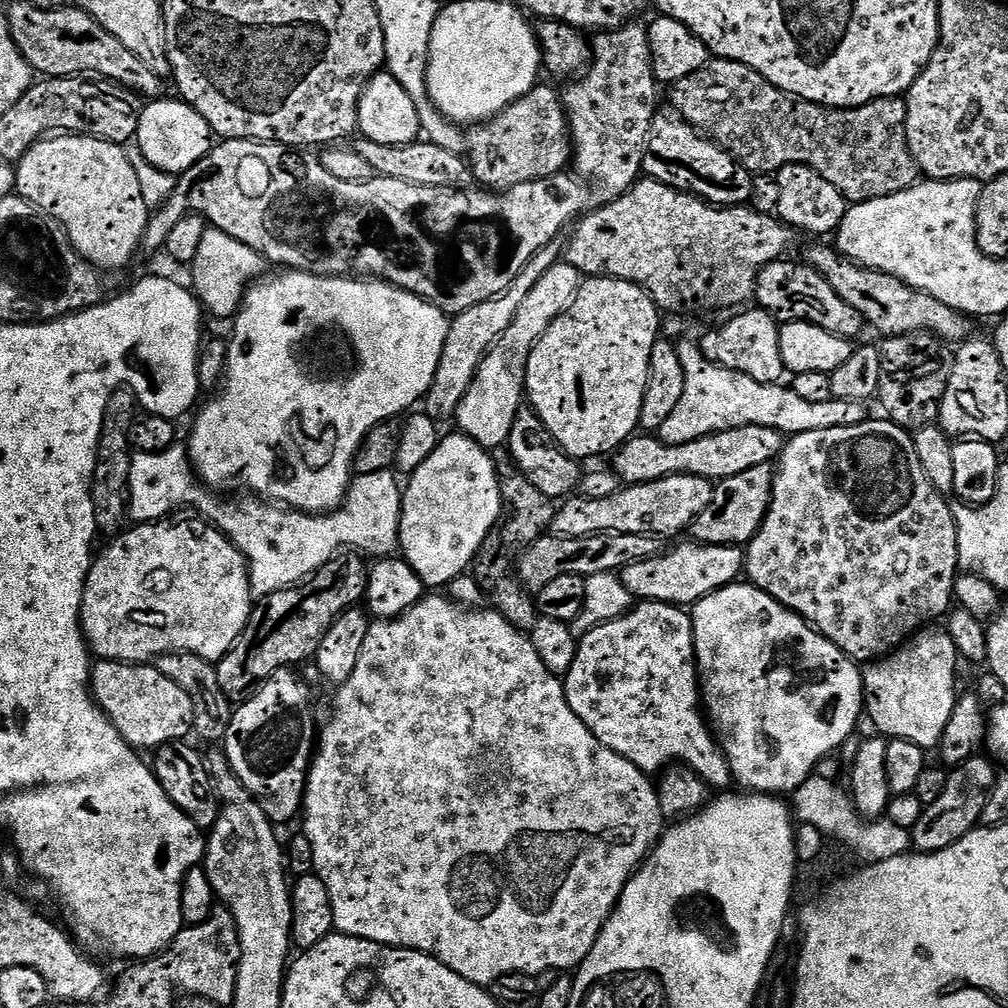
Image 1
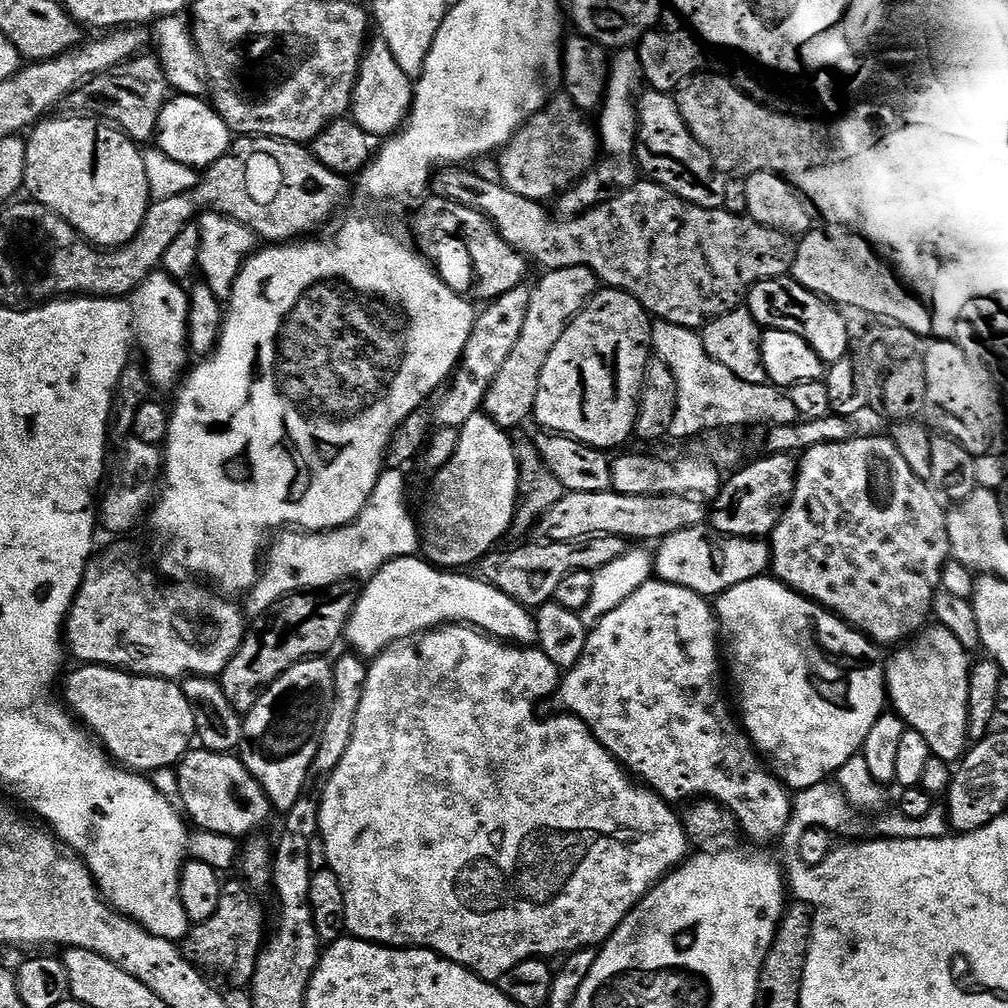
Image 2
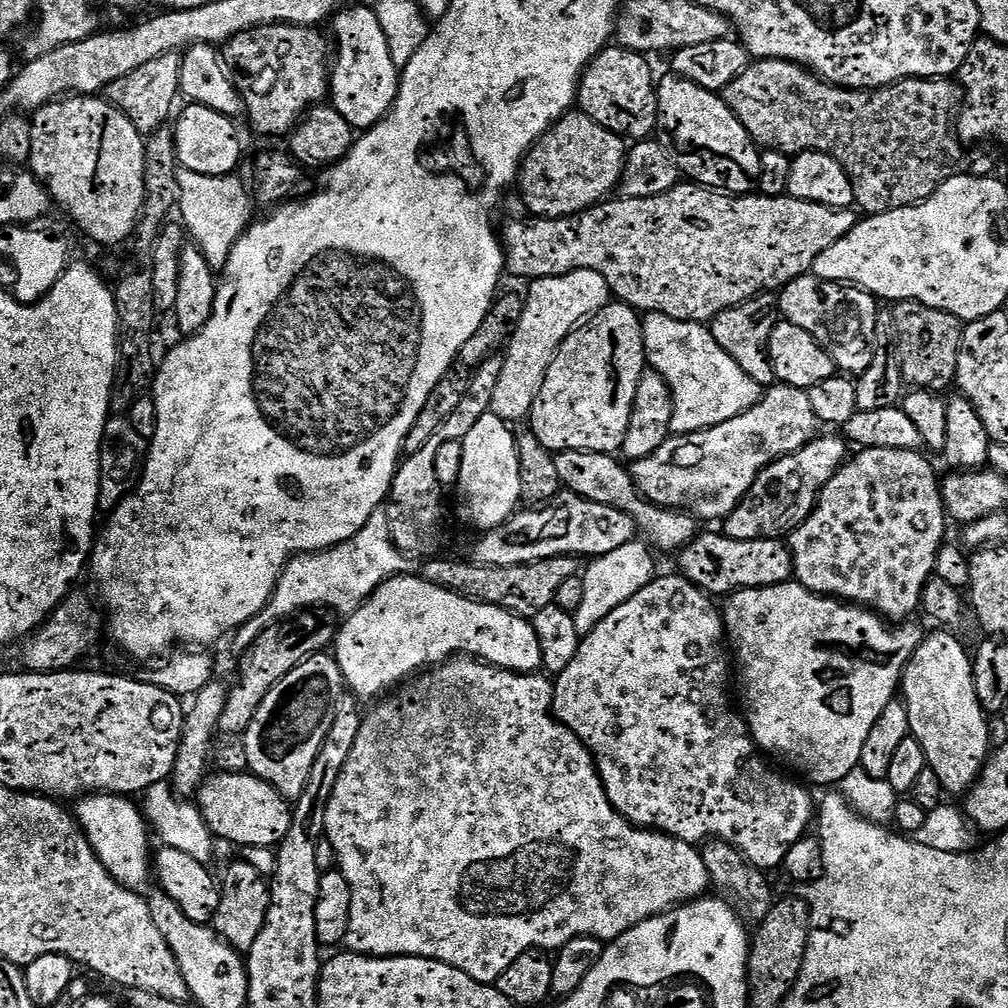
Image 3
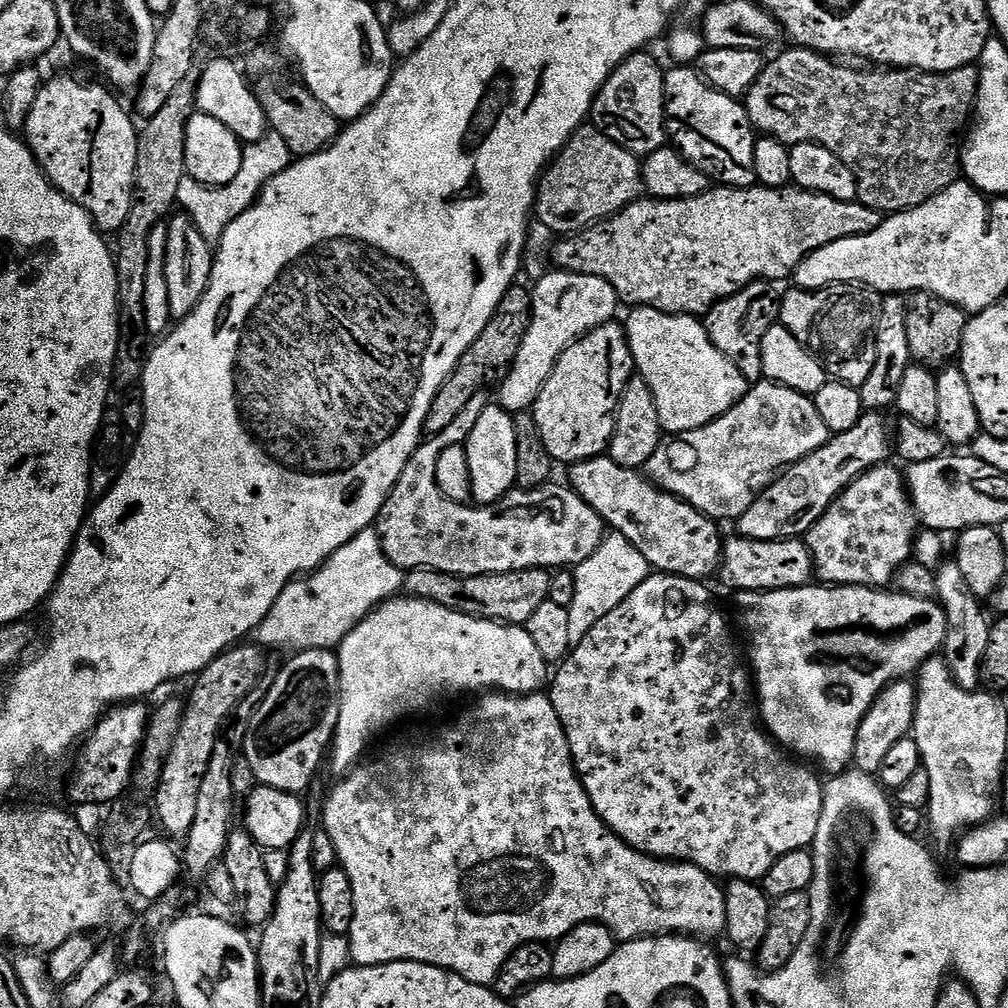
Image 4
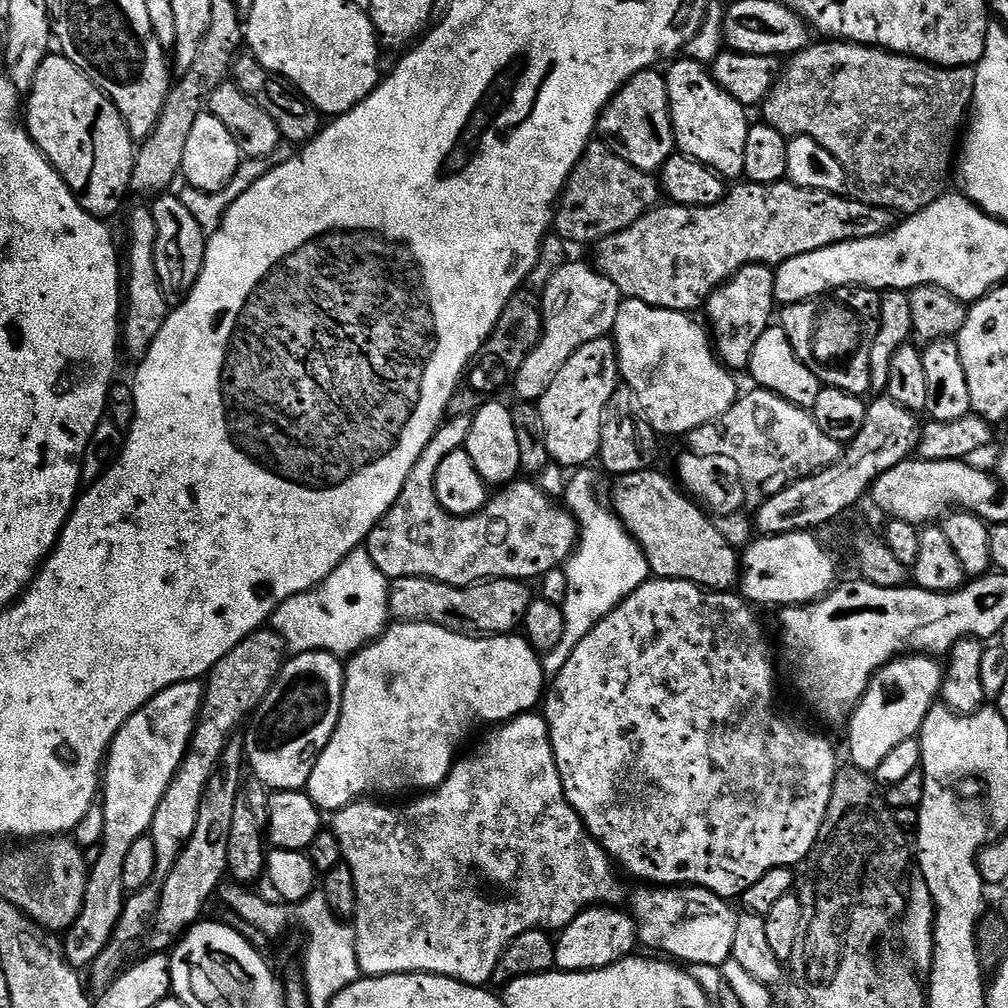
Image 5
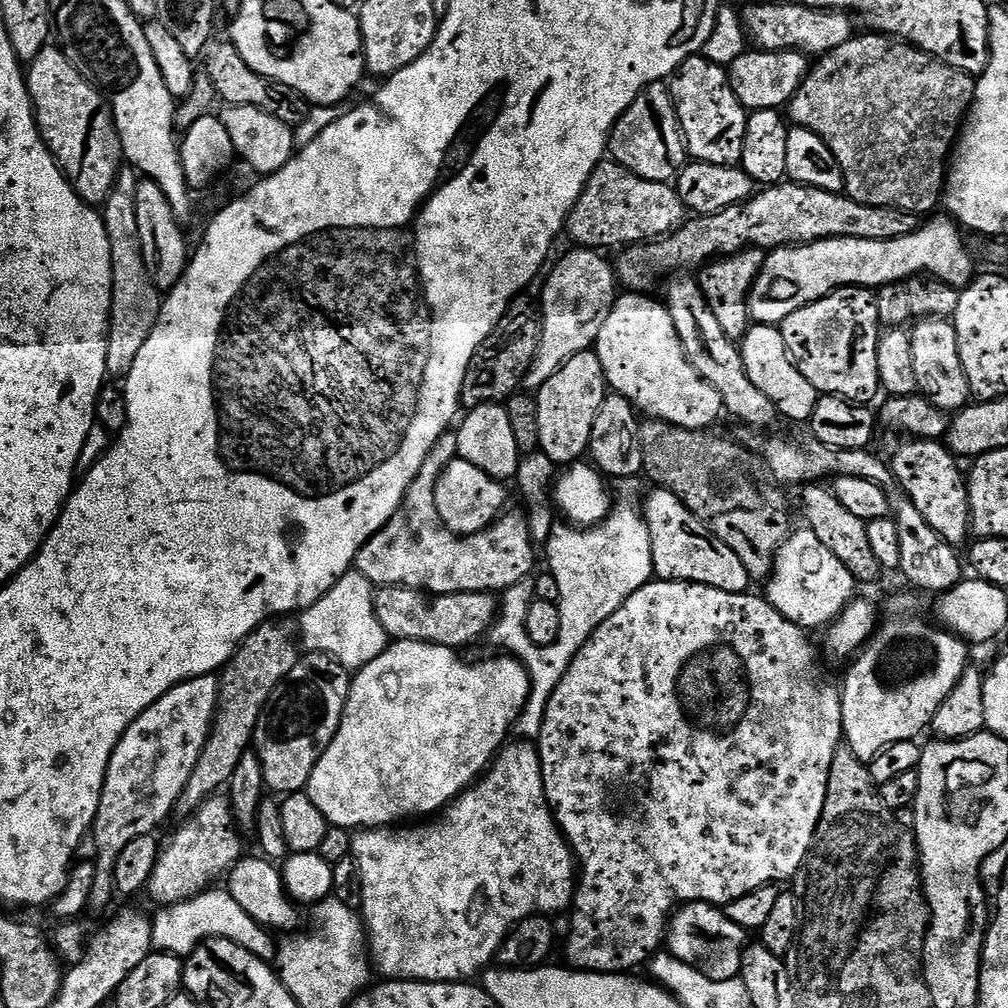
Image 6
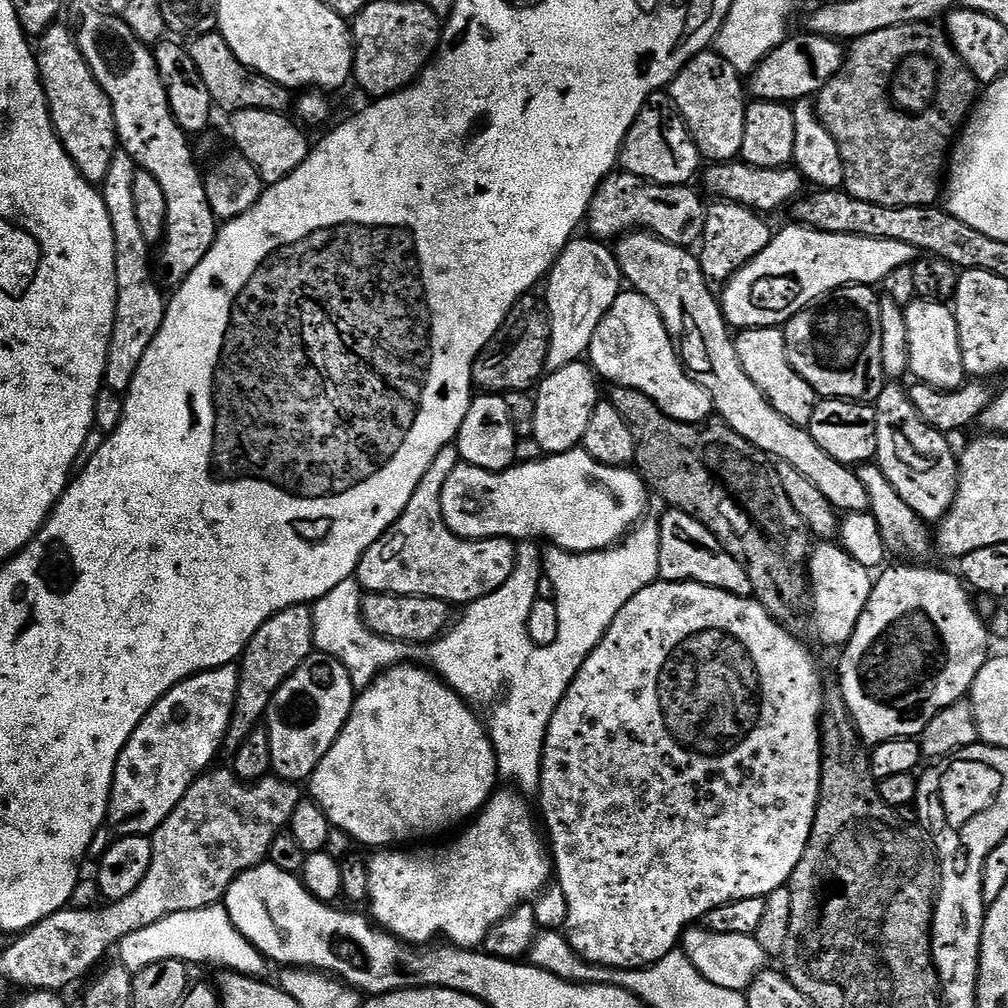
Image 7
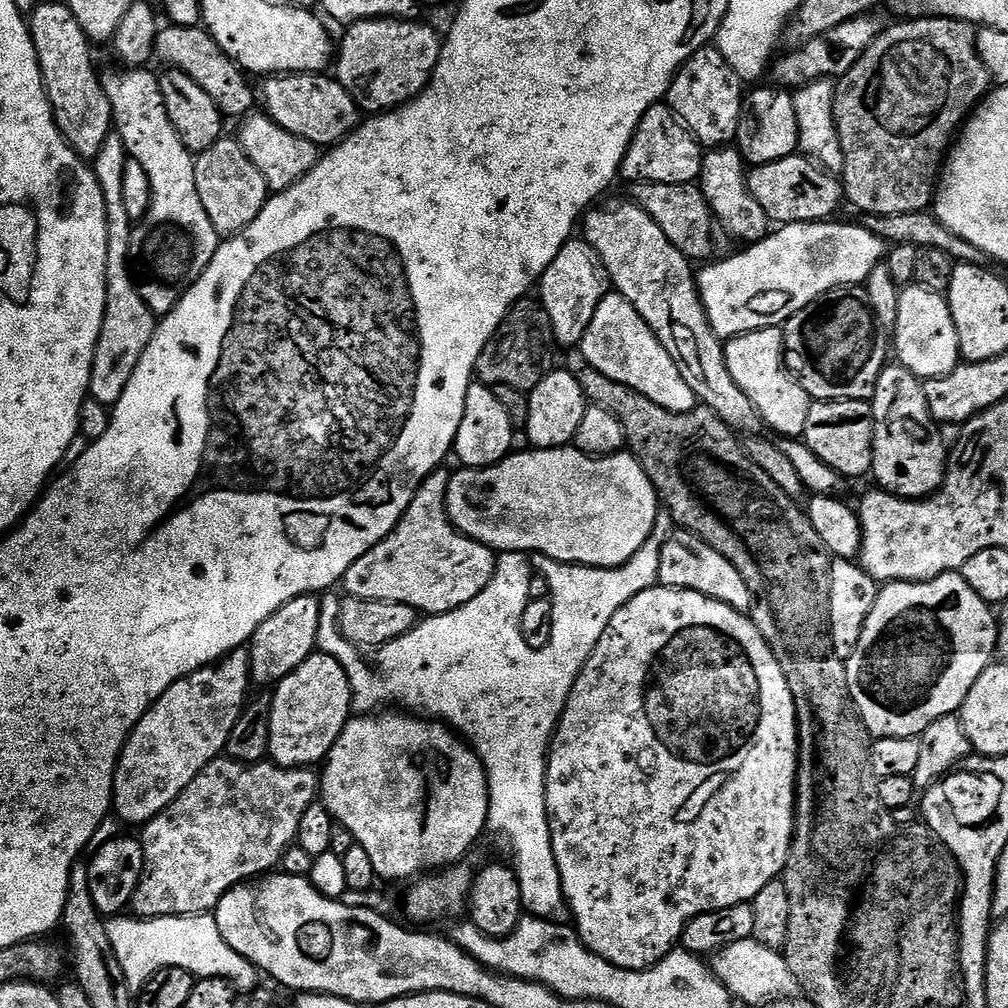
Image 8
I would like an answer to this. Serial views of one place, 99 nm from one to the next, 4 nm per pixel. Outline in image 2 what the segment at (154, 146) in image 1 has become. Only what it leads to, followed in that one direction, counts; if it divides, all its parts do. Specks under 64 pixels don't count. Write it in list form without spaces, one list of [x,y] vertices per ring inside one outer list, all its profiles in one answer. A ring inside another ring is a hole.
[[[173,95],[160,112],[155,135],[158,140],[160,138],[159,149],[185,169],[207,170],[214,162],[218,162],[218,158],[222,158],[234,143],[232,131],[216,115],[209,101],[199,96]]]

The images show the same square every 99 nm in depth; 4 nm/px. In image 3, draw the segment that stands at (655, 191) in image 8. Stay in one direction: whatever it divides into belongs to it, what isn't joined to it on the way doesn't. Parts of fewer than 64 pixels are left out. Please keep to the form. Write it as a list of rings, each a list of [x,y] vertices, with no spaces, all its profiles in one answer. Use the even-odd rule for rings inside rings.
[[[569,110],[525,154],[518,173],[520,196],[533,217],[557,220],[578,216],[617,191],[625,155],[624,137],[598,126],[585,112]]]

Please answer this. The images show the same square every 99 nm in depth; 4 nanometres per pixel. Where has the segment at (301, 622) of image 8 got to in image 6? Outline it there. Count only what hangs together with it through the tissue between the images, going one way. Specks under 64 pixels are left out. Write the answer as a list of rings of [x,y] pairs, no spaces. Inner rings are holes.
[[[273,618],[257,626],[236,649],[231,660],[219,673],[220,697],[216,703],[216,717],[208,735],[202,754],[198,754],[198,766],[190,774],[190,782],[182,790],[174,812],[180,818],[187,818],[201,808],[210,796],[221,791],[230,782],[242,754],[253,747],[256,738],[258,718],[270,698],[270,694],[294,670],[302,655],[298,643],[298,632],[287,624],[287,619]]]

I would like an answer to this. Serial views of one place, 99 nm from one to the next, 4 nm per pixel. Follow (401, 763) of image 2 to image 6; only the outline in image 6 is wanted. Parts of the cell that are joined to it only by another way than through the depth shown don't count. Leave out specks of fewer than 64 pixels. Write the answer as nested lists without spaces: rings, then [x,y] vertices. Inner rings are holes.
[[[509,743],[501,748],[495,760],[492,761],[492,767],[435,818],[417,823],[415,826],[365,828],[353,835],[351,857],[356,861],[362,878],[360,908],[367,931],[367,947],[370,949],[370,960],[375,971],[377,973],[380,971],[384,975],[381,977],[388,980],[423,980],[425,982],[471,981],[479,977],[493,963],[500,943],[507,938],[509,930],[515,924],[521,924],[523,920],[531,916],[560,912],[564,907],[565,911],[573,903],[578,883],[578,864],[572,855],[572,847],[565,840],[564,833],[556,824],[556,819],[552,817],[552,807],[549,806],[544,793],[539,751],[533,745],[532,748],[528,745],[531,743],[520,743],[524,744]],[[686,904],[677,907],[670,917],[666,933],[667,951],[711,980],[735,980],[740,975],[746,933],[730,922],[727,911],[714,904]]]

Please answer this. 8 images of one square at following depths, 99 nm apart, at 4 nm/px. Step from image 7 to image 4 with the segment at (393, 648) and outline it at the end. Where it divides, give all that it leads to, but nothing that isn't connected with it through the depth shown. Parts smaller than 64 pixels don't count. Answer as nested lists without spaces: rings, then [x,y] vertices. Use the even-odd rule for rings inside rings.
[[[375,527],[363,528],[362,531],[346,546],[342,546],[321,568],[309,572],[303,578],[297,578],[278,594],[278,602],[262,618],[254,633],[254,640],[265,650],[271,648],[292,648],[293,653],[305,652],[311,648],[335,649],[375,608],[379,608],[386,600],[391,600],[404,587],[405,573],[386,558],[382,550],[380,535]]]

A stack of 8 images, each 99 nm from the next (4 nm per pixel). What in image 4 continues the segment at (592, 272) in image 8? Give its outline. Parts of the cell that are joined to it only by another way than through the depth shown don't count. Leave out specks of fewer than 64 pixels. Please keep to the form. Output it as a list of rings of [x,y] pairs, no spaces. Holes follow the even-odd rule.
[[[551,271],[537,282],[536,288],[531,289],[532,321],[506,378],[498,385],[499,407],[513,414],[529,411],[535,405],[558,358],[575,340],[581,340],[588,332],[593,332],[615,317],[612,315],[616,312],[618,297],[610,282],[597,276]]]

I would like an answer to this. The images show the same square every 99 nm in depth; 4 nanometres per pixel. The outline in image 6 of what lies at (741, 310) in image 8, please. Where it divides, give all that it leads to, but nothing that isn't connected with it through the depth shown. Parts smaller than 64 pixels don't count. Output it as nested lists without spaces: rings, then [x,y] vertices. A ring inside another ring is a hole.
[[[936,214],[921,223],[906,238],[893,240],[817,240],[814,244],[797,244],[768,252],[766,262],[748,295],[748,314],[757,324],[779,326],[794,310],[829,296],[838,288],[859,286],[879,289],[881,284],[899,284],[910,276],[927,274],[945,280],[950,286],[965,289],[978,269],[964,245],[965,233],[956,220]]]

